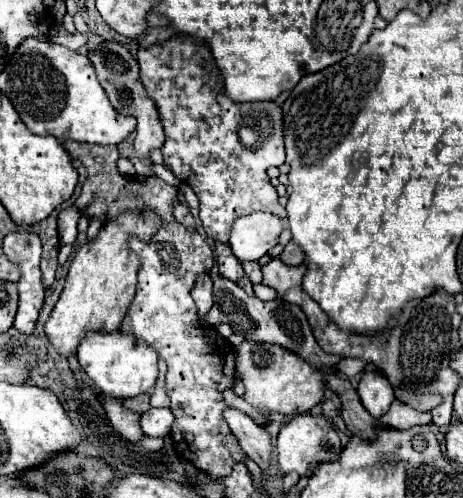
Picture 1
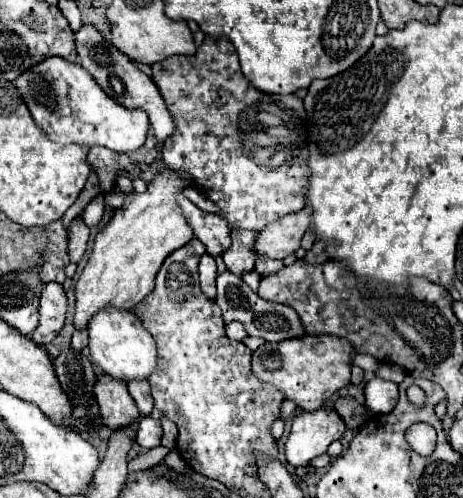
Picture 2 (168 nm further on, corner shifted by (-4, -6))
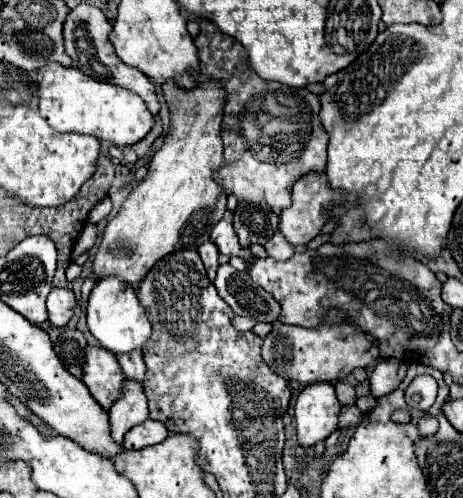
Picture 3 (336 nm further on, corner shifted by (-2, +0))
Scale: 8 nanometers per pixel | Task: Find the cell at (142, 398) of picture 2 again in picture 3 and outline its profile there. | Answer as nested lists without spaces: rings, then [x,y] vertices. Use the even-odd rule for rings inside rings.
[[[130,352],[130,356],[116,356],[122,372],[128,380],[136,380],[136,382],[144,382],[146,378],[146,364],[142,360],[142,352]]]

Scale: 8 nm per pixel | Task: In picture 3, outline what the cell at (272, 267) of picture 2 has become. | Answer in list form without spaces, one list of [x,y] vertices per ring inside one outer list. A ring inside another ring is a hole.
[[[274,234],[266,244],[264,244],[268,256],[272,256],[274,260],[288,260],[294,254],[294,248],[290,244],[286,244],[286,240],[282,240],[282,234]]]

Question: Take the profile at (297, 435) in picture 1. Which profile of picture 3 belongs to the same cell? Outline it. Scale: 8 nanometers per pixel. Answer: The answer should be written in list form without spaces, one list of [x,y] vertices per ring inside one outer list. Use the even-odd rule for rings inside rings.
[[[332,384],[306,386],[296,398],[296,436],[298,446],[310,448],[326,440],[338,428],[340,402]]]

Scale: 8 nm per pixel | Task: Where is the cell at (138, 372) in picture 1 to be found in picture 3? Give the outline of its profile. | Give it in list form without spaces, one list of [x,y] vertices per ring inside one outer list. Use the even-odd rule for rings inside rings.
[[[114,276],[100,280],[92,288],[86,318],[92,336],[98,340],[98,346],[102,346],[112,354],[128,354],[132,350],[142,350],[152,332],[152,324],[138,302],[136,290],[130,288],[128,284],[122,284],[122,280]]]

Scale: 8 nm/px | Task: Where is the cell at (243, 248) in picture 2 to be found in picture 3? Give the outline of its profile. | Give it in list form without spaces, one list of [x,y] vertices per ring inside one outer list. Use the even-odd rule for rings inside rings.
[[[238,204],[234,212],[234,230],[240,238],[242,248],[252,244],[266,244],[266,240],[276,232],[278,216],[258,208],[258,204]]]

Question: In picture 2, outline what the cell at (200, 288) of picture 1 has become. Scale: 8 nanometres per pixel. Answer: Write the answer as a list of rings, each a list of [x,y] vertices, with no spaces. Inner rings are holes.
[[[204,254],[200,258],[200,284],[202,292],[214,300],[216,298],[216,262],[210,254]]]

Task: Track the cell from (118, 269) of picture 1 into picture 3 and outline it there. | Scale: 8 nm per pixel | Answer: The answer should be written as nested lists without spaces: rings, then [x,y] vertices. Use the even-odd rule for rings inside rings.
[[[169,81],[162,89],[170,106],[172,128],[164,146],[154,154],[146,178],[132,188],[120,212],[106,224],[92,262],[96,282],[118,276],[138,290],[140,282],[160,258],[204,244],[210,236],[210,228],[214,228],[226,212],[226,194],[212,178],[214,168],[222,166],[222,86],[206,82],[186,92]]]

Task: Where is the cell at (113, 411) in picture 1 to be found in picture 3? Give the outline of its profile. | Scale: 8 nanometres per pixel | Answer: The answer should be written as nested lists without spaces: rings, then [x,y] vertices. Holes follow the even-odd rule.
[[[88,346],[82,382],[88,386],[94,400],[104,410],[110,410],[114,400],[122,396],[124,372],[116,356],[110,356],[110,352],[102,352],[102,348],[98,346]]]

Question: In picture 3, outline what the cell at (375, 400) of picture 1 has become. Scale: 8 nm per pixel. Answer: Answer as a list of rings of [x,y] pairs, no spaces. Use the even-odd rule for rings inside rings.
[[[396,358],[380,360],[370,374],[372,396],[380,398],[394,392],[400,386],[402,378],[406,376],[406,370],[408,370],[408,364],[402,360],[396,360]]]

